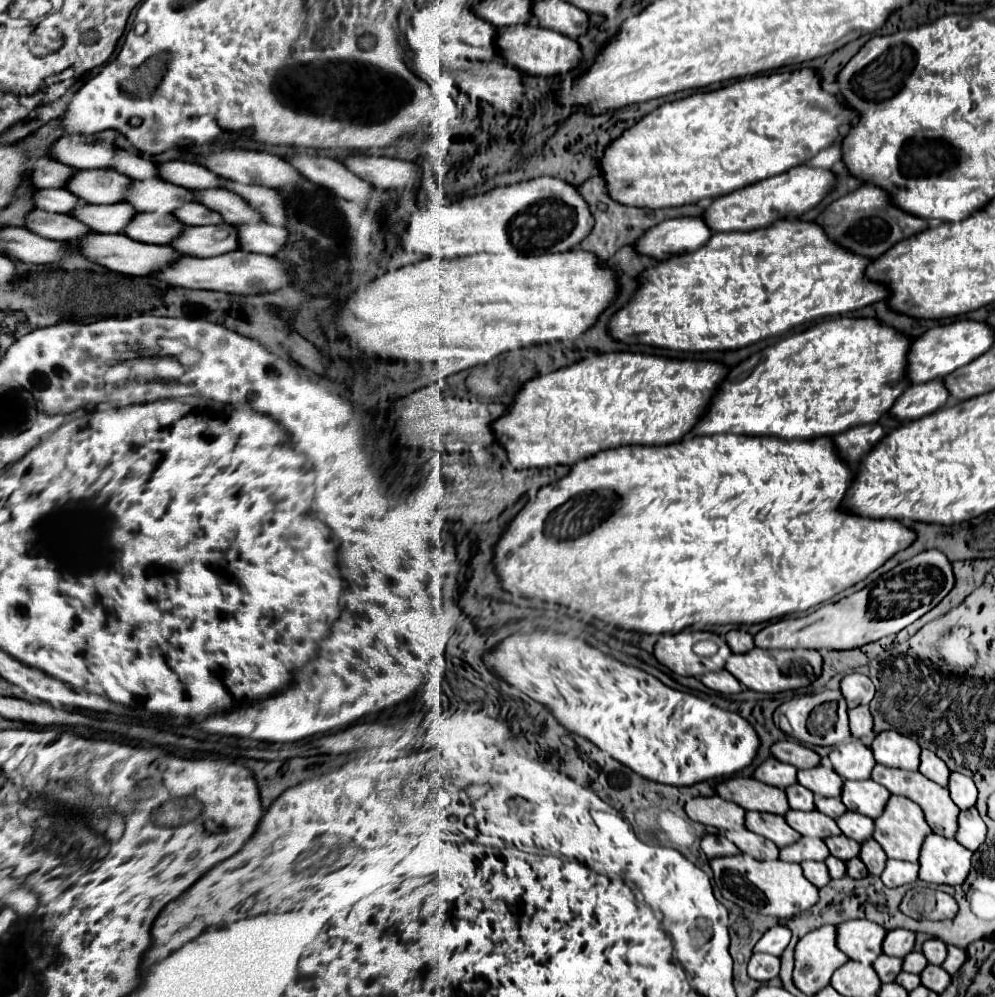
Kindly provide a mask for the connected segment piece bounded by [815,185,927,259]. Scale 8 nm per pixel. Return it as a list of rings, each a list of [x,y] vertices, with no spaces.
[[[861,185],[853,193],[847,193],[845,197],[833,201],[825,207],[825,211],[815,219],[815,223],[825,229],[829,235],[829,241],[835,241],[839,247],[849,249],[855,255],[865,255],[867,259],[877,259],[883,255],[889,247],[899,243],[901,239],[907,239],[927,227],[925,219],[913,217],[889,203],[889,197],[883,189],[875,185]]]

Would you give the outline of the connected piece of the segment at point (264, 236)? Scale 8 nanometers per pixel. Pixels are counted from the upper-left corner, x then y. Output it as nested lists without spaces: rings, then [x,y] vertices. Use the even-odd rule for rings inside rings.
[[[245,223],[245,227],[237,227],[239,249],[249,253],[275,255],[287,241],[287,231],[277,225],[261,223]]]

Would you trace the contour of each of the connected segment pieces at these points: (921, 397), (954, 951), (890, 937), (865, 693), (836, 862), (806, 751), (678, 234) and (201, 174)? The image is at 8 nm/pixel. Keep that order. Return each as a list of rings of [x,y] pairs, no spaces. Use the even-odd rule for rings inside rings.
[[[929,381],[921,385],[913,385],[905,389],[905,395],[897,399],[897,407],[889,411],[889,417],[905,421],[905,419],[919,419],[943,407],[949,399],[941,381]]]
[[[947,945],[947,957],[945,957],[945,963],[941,963],[941,967],[945,971],[949,971],[951,975],[955,975],[959,971],[959,967],[965,963],[967,955],[963,949],[955,947],[955,945]]]
[[[891,929],[891,931],[887,931],[885,943],[881,945],[881,949],[883,949],[885,955],[901,957],[901,955],[907,955],[913,949],[913,943],[915,943],[915,933],[913,931]],[[901,951],[905,951],[905,953],[901,953]]]
[[[849,673],[841,679],[841,693],[845,695],[845,701],[851,709],[857,705],[869,705],[875,695],[875,687],[867,675]]]
[[[829,855],[829,859],[825,859],[825,865],[829,867],[829,875],[831,875],[833,879],[841,879],[841,877],[845,877],[845,863],[843,863],[841,859]]]
[[[777,741],[771,745],[771,755],[797,769],[809,769],[819,763],[819,755],[809,747],[793,741]]]
[[[701,217],[669,219],[645,231],[633,245],[639,255],[663,261],[665,255],[689,253],[701,249],[711,237],[711,229]]]
[[[165,161],[157,163],[157,171],[161,171],[161,179],[175,183],[185,189],[209,189],[209,187],[223,187],[223,179],[213,175],[209,169],[197,163],[187,161]]]

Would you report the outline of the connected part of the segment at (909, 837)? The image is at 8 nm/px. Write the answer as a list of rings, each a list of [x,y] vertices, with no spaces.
[[[891,795],[889,803],[885,805],[885,811],[875,819],[875,831],[873,831],[873,839],[883,847],[887,859],[903,859],[903,857],[911,857],[907,859],[909,863],[917,863],[919,859],[919,851],[923,845],[923,839],[931,833],[929,825],[925,823],[923,811],[921,807],[917,807],[917,803],[913,803],[907,797],[901,795]]]

